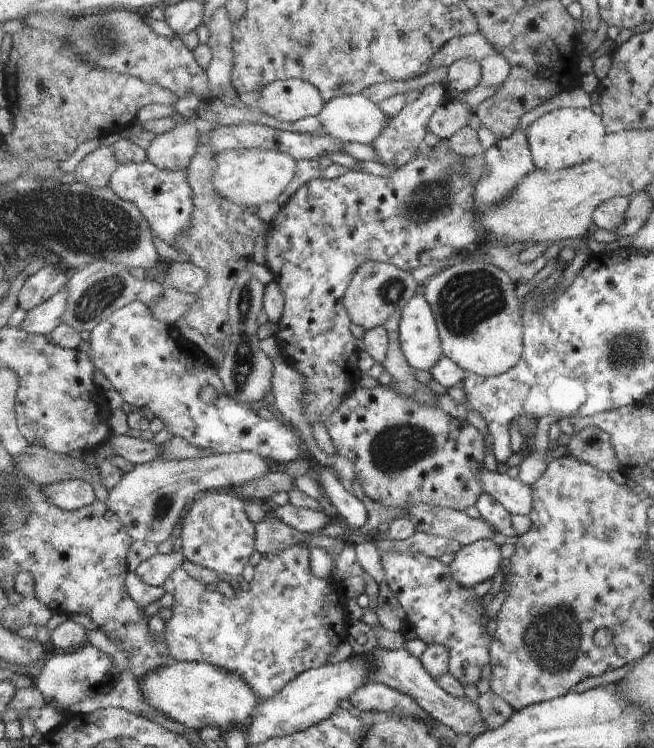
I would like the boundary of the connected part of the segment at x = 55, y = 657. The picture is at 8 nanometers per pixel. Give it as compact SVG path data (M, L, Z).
M87 643L77 652L51 653L45 660L45 664L41 665L40 673L34 679L34 684L43 693L49 705L55 708L59 706L69 712L69 708L73 708L75 704L95 694L109 694L119 680L121 680L121 668L115 664L115 660L105 651Z

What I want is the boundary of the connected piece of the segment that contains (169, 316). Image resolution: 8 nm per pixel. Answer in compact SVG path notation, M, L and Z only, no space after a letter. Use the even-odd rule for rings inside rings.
M165 287L161 296L149 306L153 318L159 322L165 322L169 326L182 319L183 314L197 302L197 293L187 294L180 290Z

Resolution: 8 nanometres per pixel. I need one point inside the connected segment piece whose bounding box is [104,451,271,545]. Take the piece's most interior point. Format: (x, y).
(150, 499)

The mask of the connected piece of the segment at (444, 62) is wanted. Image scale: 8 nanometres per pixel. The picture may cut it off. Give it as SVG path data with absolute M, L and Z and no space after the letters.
M480 32L450 40L433 56L427 72L435 70L435 68L449 68L454 62L464 59L465 57L472 58L487 58L491 54L499 54L499 50L489 44L489 41Z

